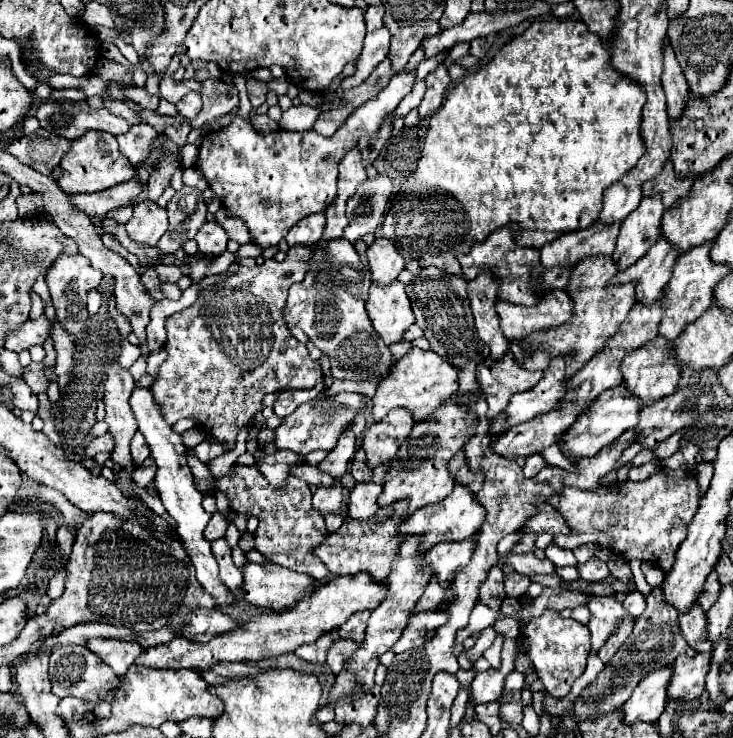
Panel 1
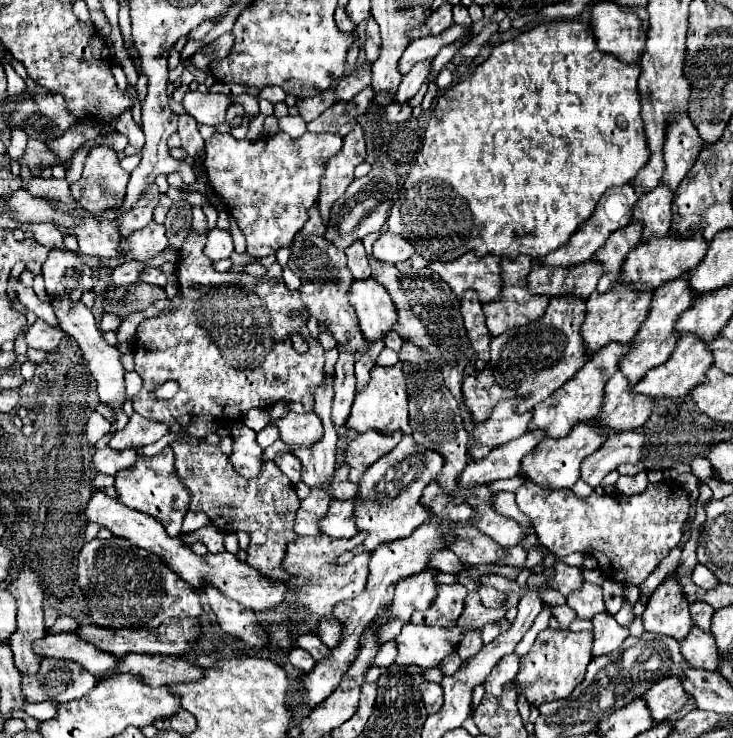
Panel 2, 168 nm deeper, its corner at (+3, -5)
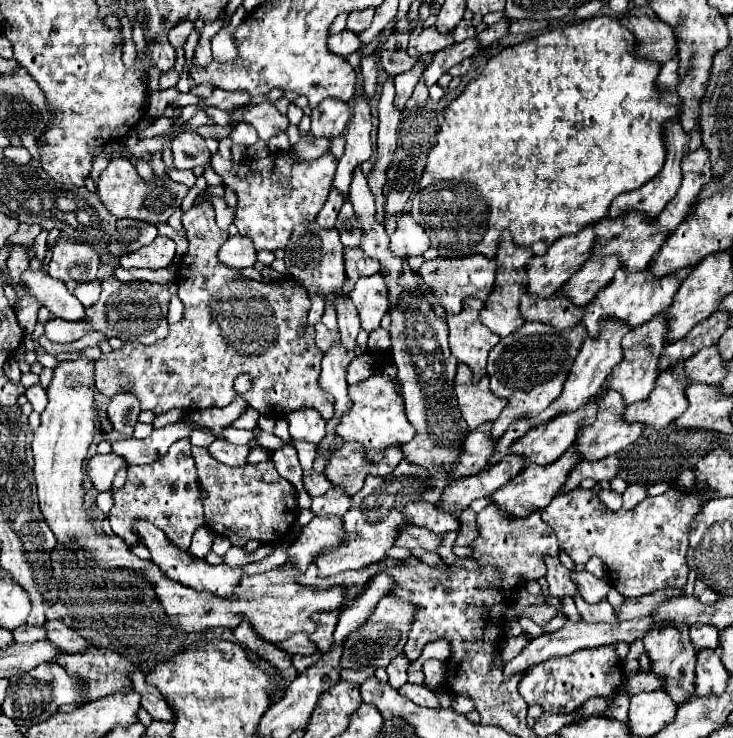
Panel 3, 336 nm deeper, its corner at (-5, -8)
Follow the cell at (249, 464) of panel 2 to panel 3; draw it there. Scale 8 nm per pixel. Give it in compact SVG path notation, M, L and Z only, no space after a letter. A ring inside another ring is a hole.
M215 439L207 447L207 451L217 461L221 461L225 465L231 465L231 467L237 467L237 465L245 465L245 457L249 453L249 447L245 447L245 445L233 445L233 443L227 443L223 439Z

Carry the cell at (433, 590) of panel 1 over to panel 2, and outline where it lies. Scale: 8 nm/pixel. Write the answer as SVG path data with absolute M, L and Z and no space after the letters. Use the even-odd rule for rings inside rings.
M409 622L395 638L399 646L399 654L395 662L417 664L423 668L439 666L439 662L445 656L457 652L465 632L467 628L463 626L451 626L449 630L445 630L445 628L433 628L433 626L417 626Z

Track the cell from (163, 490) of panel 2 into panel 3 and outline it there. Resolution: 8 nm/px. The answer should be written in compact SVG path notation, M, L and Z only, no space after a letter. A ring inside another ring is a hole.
M181 439L173 443L169 453L161 457L153 465L135 465L129 467L127 481L119 491L113 491L113 509L109 515L111 529L115 535L119 535L127 545L141 543L141 537L133 529L133 521L145 519L159 527L167 539L177 545L179 549L189 549L191 535L195 529L205 525L203 515L203 503L199 499L199 483L197 483L197 471L191 457L191 443L189 439Z

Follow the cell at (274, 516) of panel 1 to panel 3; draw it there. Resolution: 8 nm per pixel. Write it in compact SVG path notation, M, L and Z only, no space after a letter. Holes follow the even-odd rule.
M193 447L193 459L199 485L209 493L203 509L205 525L213 533L229 537L233 545L243 547L249 539L257 539L269 545L295 527L295 521L299 517L297 491L277 473L271 459L257 465L243 465L233 469L213 459L205 447Z

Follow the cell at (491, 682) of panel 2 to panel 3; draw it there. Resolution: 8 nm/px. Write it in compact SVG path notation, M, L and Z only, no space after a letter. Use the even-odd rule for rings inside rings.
M637 617L631 621L621 621L621 623L587 623L587 621L567 621L559 631L551 635L541 635L533 639L515 659L505 663L505 675L513 673L523 673L525 669L551 659L551 657L561 657L561 655L571 655L579 649L587 647L601 647L601 645L613 645L613 643L633 643L635 639L641 639L649 629L653 629L653 619L651 617Z

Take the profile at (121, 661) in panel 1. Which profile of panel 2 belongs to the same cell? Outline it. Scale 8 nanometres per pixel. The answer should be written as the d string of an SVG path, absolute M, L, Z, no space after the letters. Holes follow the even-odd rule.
M59 632L49 634L43 640L37 640L33 644L33 650L45 658L67 658L79 662L85 670L95 674L97 678L105 676L111 670L117 670L119 660L115 654L105 654L103 650L97 650L93 644L85 642L83 638L75 636L73 632Z

